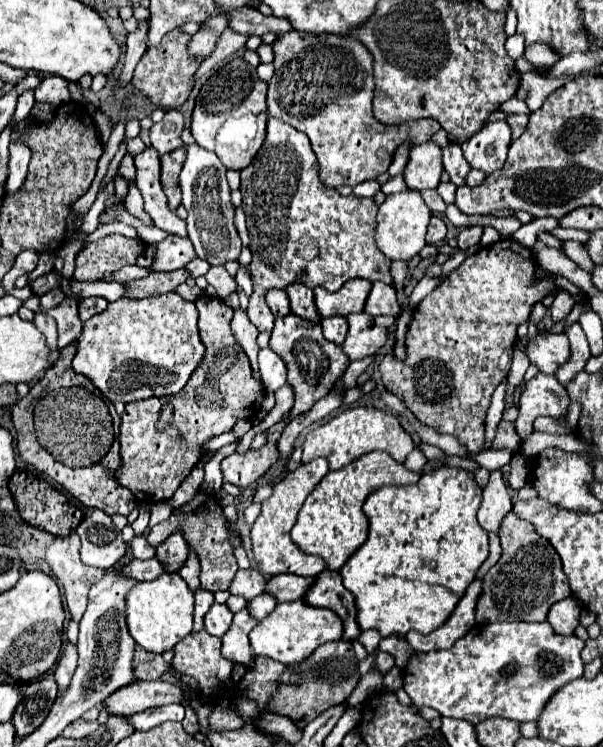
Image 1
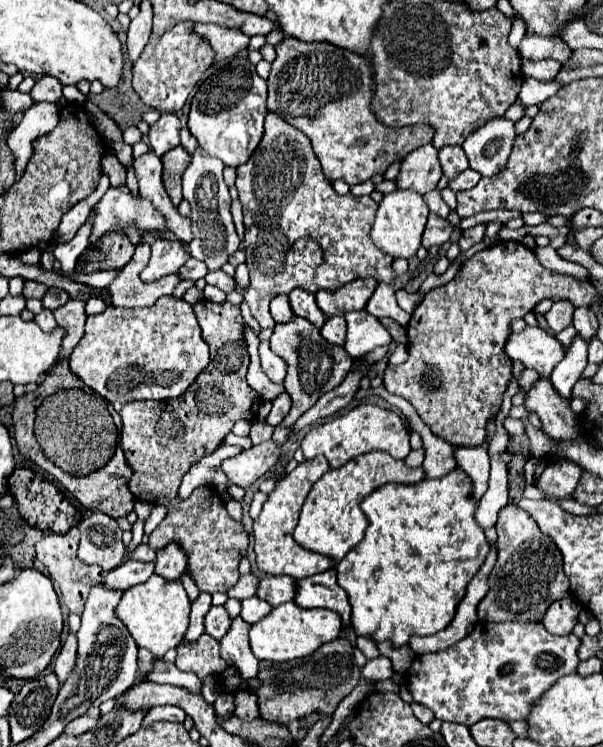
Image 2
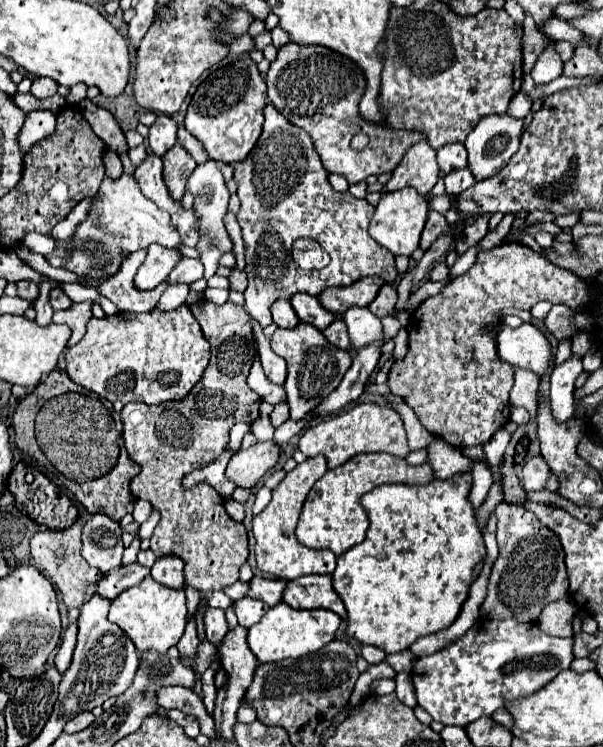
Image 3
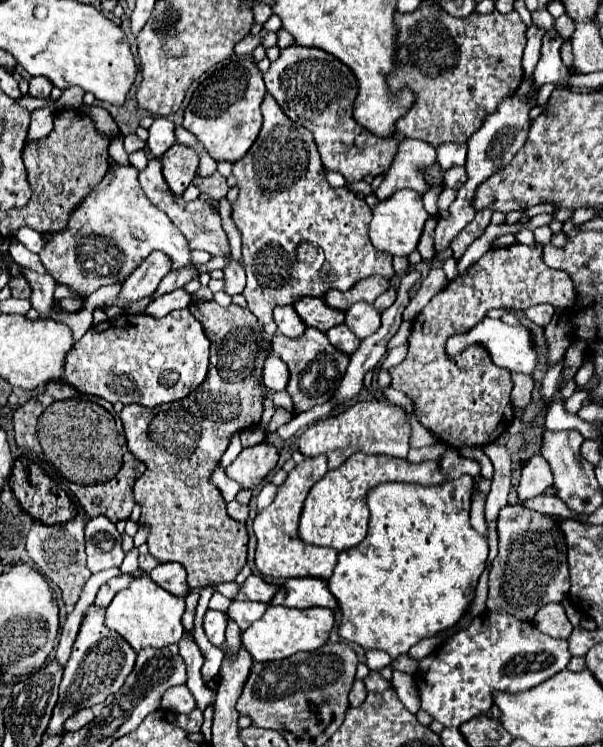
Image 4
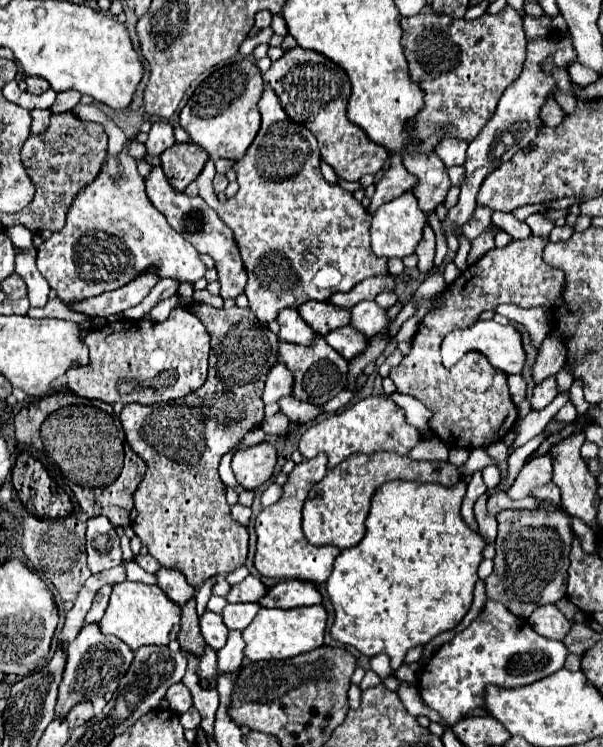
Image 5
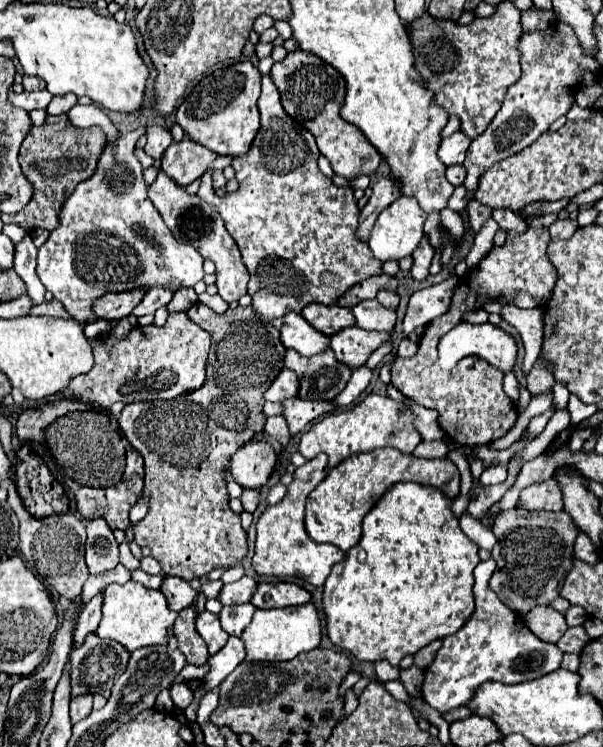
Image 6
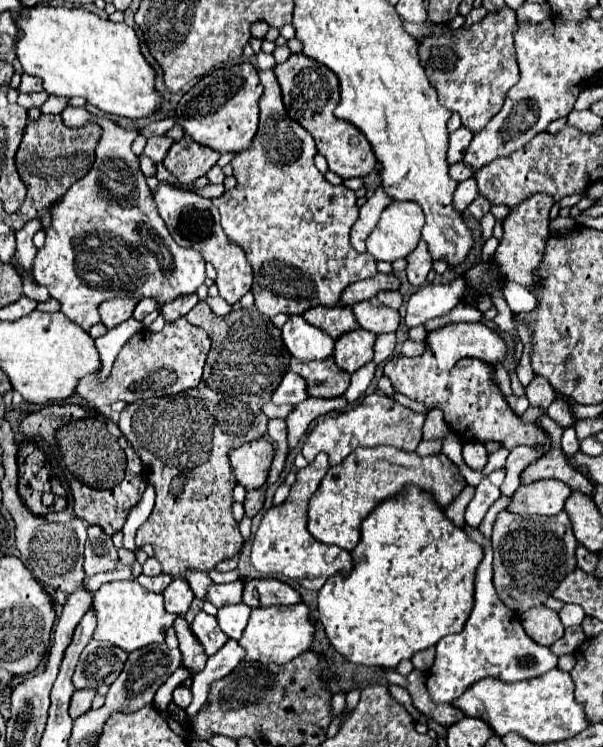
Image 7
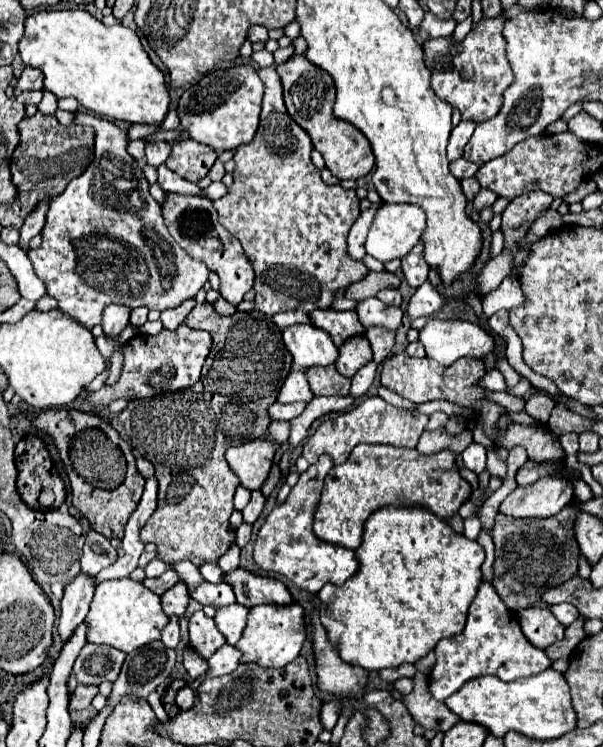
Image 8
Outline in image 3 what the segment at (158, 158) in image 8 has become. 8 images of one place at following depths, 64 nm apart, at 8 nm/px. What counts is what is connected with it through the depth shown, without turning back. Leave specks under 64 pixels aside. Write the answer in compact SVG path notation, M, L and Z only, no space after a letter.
M158 114L156 122L150 126L150 134L148 134L150 150L152 150L156 156L166 154L166 152L178 142L176 130L178 130L178 124L172 120L172 116Z

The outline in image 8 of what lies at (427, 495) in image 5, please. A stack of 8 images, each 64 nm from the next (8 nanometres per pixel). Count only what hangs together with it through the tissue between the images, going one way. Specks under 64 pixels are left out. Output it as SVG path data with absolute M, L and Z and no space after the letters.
M384 506L366 520L362 544L354 554L360 562L358 572L342 586L328 582L318 592L320 622L344 662L366 670L398 668L402 662L414 662L428 654L444 636L456 636L464 630L468 608L482 580L480 566L486 558L478 542L456 534L448 522L424 506Z

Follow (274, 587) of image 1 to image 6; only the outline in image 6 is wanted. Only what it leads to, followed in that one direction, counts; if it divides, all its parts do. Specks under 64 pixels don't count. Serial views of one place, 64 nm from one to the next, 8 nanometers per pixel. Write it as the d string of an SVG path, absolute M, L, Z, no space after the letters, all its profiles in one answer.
M244 576L234 584L226 584L222 588L218 600L222 604L244 604L244 602L252 600L256 588L258 588L258 582L254 578L250 578L250 576Z

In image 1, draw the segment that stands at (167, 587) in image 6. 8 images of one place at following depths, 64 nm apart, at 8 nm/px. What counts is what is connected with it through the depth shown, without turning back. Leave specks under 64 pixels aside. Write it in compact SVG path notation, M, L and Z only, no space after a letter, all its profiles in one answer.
M178 530L172 536L168 536L156 548L156 556L160 558L160 562L168 562L168 566L172 566L170 572L178 572L180 566L186 562L186 556L188 556L188 544L186 544L182 532Z

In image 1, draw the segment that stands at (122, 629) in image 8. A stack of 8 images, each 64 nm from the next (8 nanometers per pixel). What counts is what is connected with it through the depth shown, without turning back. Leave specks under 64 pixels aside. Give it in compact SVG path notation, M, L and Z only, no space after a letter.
M178 572L162 574L152 582L140 582L126 598L126 622L130 636L148 652L162 654L172 650L184 636L192 632L194 624L194 594Z

